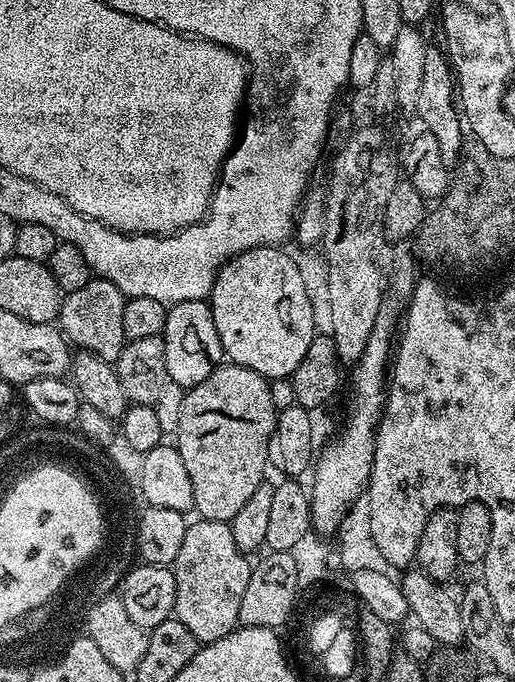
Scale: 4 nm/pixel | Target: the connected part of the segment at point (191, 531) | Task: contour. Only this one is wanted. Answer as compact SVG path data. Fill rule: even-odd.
M193 519L186 530L186 538L182 538L182 547L178 550L178 558L171 565L176 583L176 597L172 611L174 619L182 622L190 634L200 641L201 645L218 642L218 638L226 638L226 634L236 631L240 624L238 606L242 606L242 594L246 594L246 582L250 582L253 565L248 564L249 557L234 543L231 523L222 520Z

